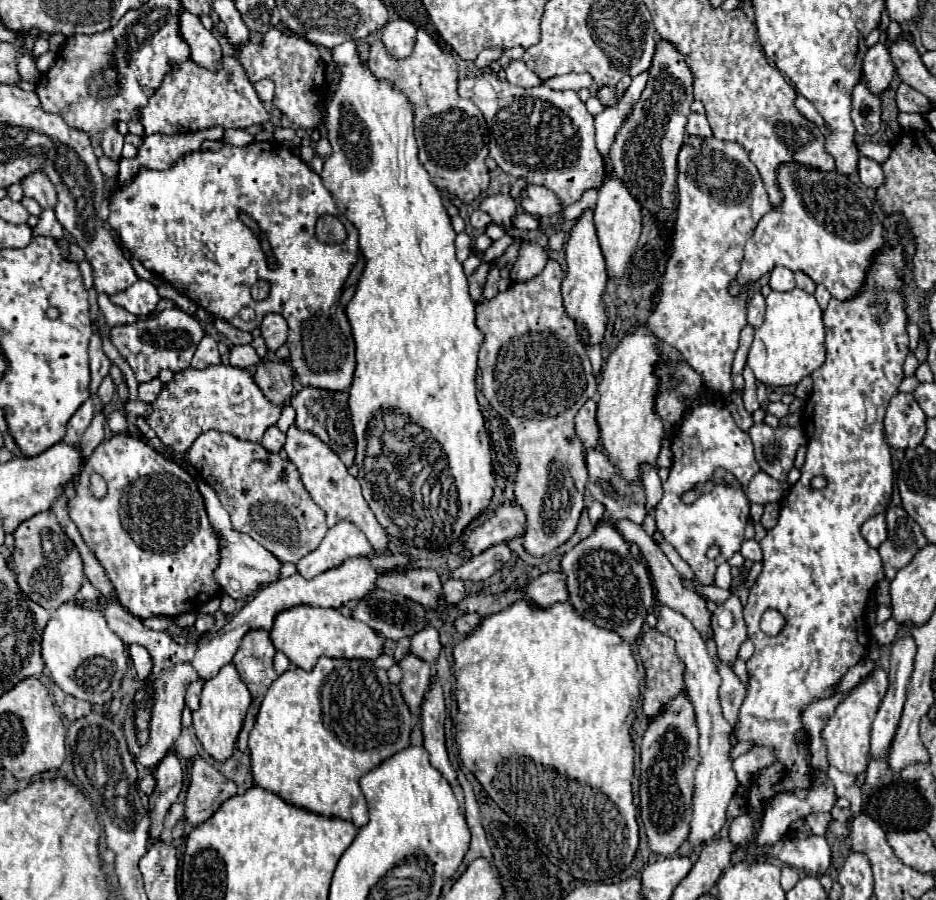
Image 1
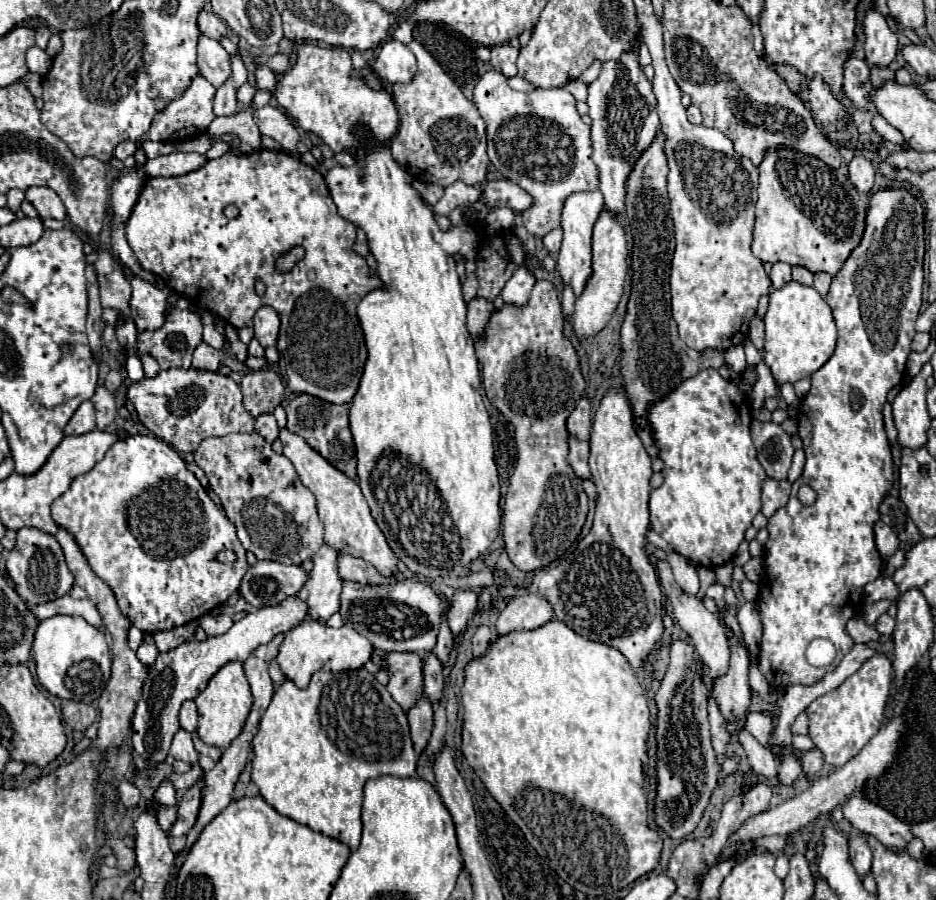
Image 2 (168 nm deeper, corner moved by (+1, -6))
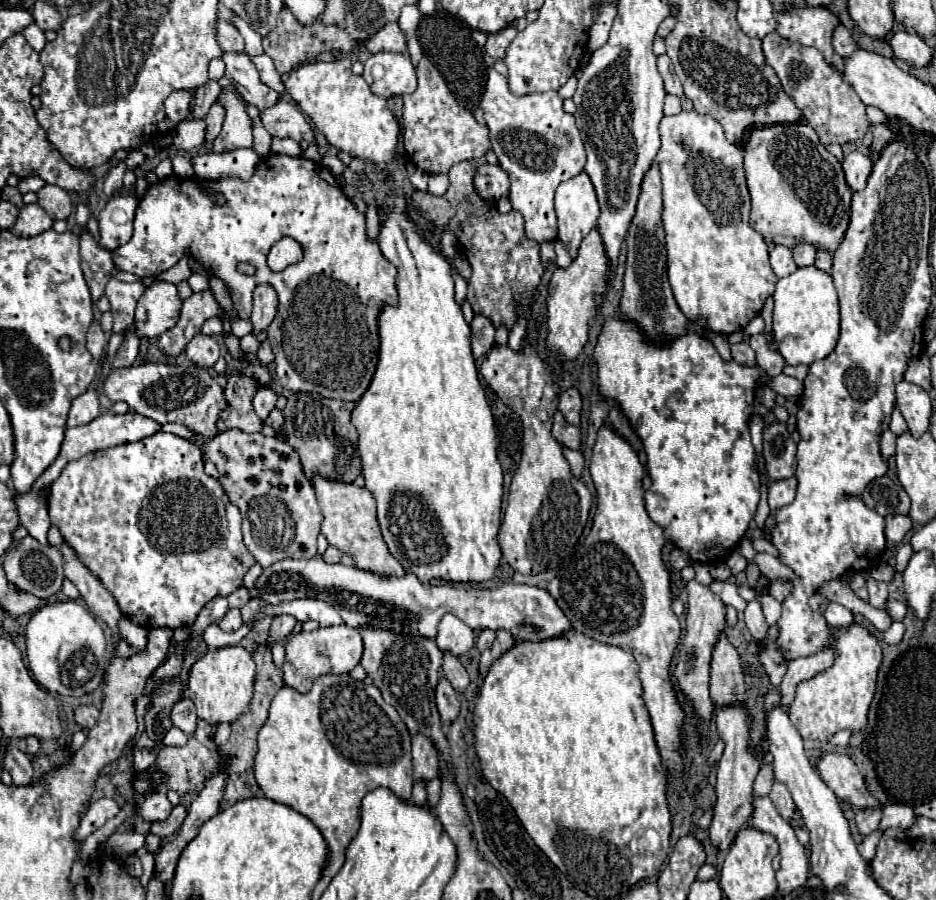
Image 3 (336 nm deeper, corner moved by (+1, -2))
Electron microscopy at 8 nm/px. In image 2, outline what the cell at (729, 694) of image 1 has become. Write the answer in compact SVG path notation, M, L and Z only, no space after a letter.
M745 724L739 726L739 730L735 732L735 736L739 738L739 744L743 746L743 750L745 750L745 754L747 754L749 766L751 766L755 772L759 772L759 774L763 774L763 776L769 776L769 778L771 778L771 776L777 776L777 762L775 762L773 754L771 754L765 746L761 746L761 744L747 732Z

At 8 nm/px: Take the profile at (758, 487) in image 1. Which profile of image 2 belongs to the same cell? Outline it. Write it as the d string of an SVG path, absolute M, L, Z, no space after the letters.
M767 478L761 486L761 512L765 518L771 518L775 514L775 510L783 508L789 500L789 492L791 492L791 484L787 480L777 482Z

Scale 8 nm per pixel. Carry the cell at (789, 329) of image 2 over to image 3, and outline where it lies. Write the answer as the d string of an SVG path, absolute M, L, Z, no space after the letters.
M817 266L797 268L793 274L777 280L773 298L773 332L779 342L779 354L789 366L813 364L833 352L839 338L839 302L827 272Z

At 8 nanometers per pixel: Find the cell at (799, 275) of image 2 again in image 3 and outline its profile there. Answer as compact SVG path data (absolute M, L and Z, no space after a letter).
M805 242L793 246L793 258L797 266L811 266L815 262L815 246Z

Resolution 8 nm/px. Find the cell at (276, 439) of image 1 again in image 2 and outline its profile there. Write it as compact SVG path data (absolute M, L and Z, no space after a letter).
M263 414L263 416L259 416L255 430L257 430L257 434L259 434L261 438L265 438L269 444L273 444L273 442L279 438L279 426L277 426L273 414Z

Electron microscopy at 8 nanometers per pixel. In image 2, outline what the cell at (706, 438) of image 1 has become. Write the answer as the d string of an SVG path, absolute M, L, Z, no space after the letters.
M715 368L701 370L669 394L669 398L653 406L649 422L657 430L659 458L665 462L663 486L651 492L649 512L651 528L671 546L673 552L681 554L695 566L723 566L727 564L739 544L745 540L745 530L751 526L753 516L761 510L761 482L767 478L765 470L757 460L755 446L749 436L751 412L749 398L743 396L735 382L721 378Z

